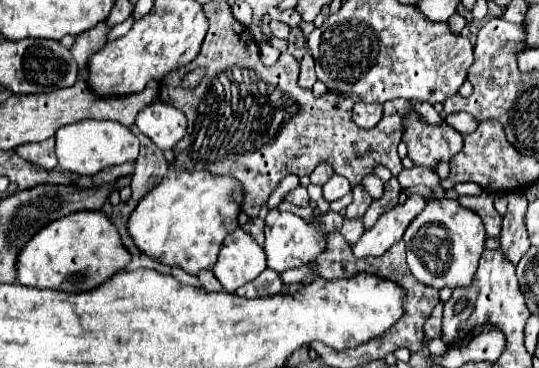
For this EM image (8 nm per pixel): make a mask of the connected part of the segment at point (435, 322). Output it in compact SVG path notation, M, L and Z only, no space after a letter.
M439 302L434 308L430 318L426 321L424 325L424 333L427 339L434 339L434 338L441 339L443 308L444 308L444 303Z

